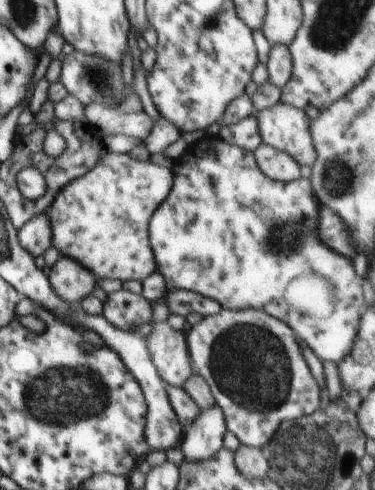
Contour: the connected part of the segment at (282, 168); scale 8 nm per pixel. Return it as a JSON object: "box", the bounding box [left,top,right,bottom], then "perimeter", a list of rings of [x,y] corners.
{"box":[255,143,300,182],"perimeter":[[[262,143],[255,151],[260,170],[275,181],[290,182],[300,178],[300,165],[289,154]]]}

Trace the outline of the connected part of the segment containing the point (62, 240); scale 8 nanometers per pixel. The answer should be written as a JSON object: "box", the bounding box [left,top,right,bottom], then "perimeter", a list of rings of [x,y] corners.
{"box":[46,152,173,282],"perimeter":[[[108,152],[103,154],[96,166],[64,186],[46,210],[52,228],[52,246],[59,256],[79,262],[100,279],[114,279],[120,282],[143,281],[156,271],[156,261],[150,244],[148,220],[170,194],[173,172],[166,166],[151,161],[139,161],[129,154]]]}

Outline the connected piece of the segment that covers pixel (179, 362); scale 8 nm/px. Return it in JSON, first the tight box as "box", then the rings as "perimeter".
{"box":[145,321,194,387],"perimeter":[[[159,321],[145,341],[160,378],[167,384],[182,387],[194,372],[186,334],[175,330],[167,321]]]}

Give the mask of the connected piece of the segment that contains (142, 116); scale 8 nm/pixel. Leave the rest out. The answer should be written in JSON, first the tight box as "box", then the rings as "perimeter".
{"box":[84,102,154,140],"perimeter":[[[88,102],[84,116],[85,123],[99,129],[104,137],[122,133],[144,140],[154,126],[154,120],[145,111],[124,114],[100,102]]]}

